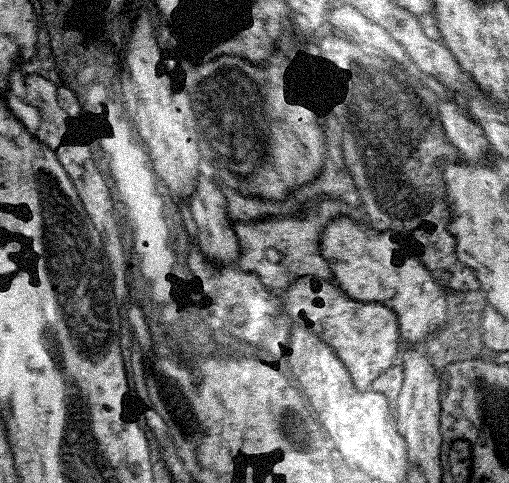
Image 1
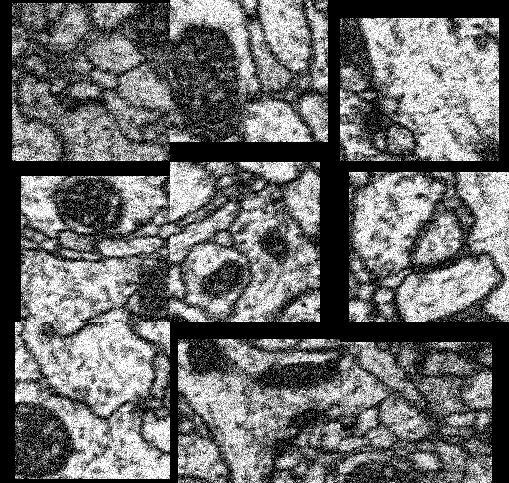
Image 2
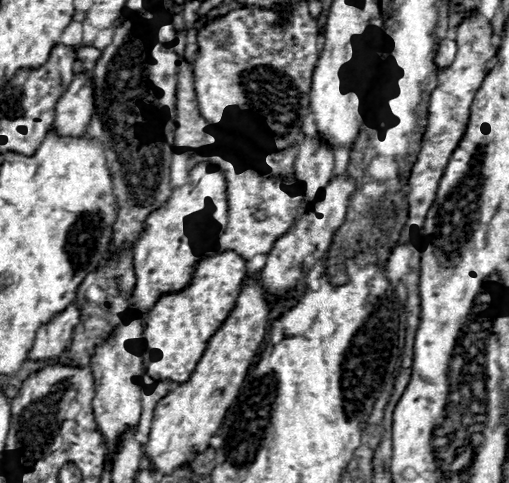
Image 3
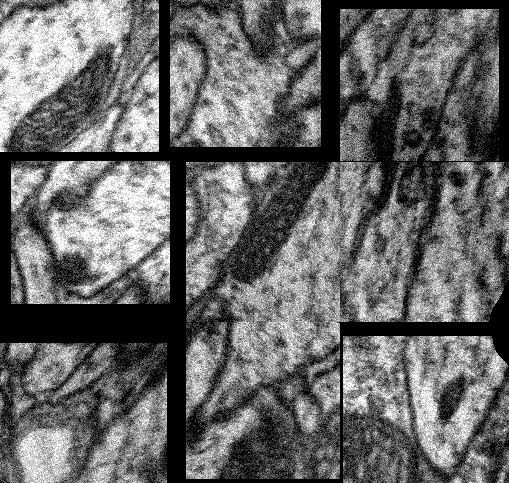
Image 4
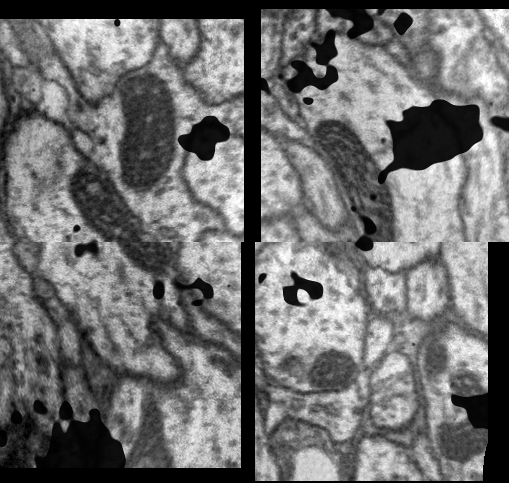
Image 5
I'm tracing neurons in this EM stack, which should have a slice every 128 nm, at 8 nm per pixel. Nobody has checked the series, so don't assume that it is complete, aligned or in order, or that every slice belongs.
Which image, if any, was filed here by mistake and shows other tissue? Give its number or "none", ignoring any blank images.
2

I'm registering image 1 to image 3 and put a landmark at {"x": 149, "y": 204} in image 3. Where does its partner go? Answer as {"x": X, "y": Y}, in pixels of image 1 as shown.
{"x": 391, "y": 213}

